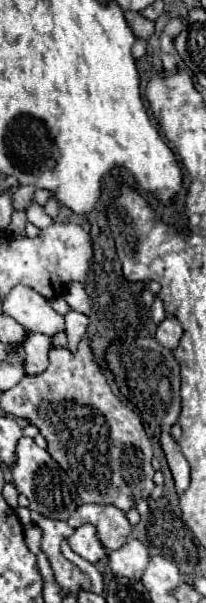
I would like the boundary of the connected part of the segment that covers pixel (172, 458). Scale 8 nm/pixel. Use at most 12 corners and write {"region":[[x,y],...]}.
{"region":[[169,432],[161,434],[175,490],[181,496],[189,486],[189,464]]}

